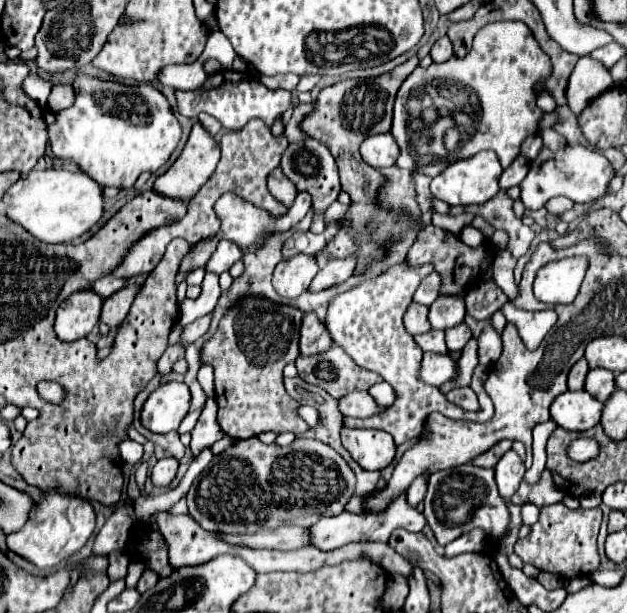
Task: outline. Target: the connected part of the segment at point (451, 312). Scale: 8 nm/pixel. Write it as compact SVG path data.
M437 298L429 310L429 322L435 330L449 330L465 318L463 298Z

